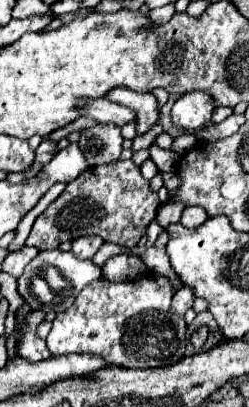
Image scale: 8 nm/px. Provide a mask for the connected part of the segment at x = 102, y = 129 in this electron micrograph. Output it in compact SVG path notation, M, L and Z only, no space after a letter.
M96 124L80 134L78 146L90 166L114 162L120 158L120 152L122 152L120 126Z

